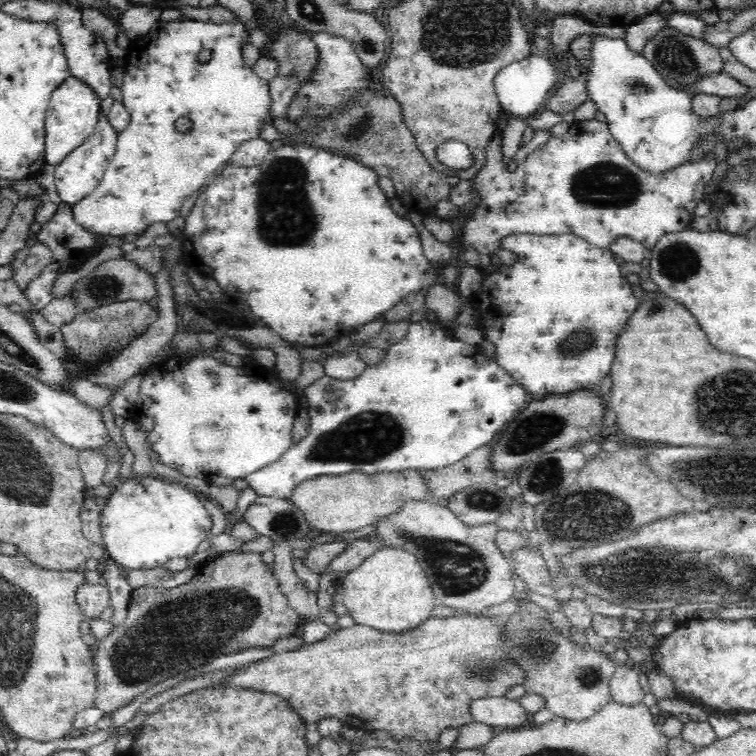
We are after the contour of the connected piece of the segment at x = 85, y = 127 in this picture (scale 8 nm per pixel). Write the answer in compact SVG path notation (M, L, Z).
M70 76L52 94L45 118L45 156L47 164L57 165L94 132L100 114L100 97L86 82Z

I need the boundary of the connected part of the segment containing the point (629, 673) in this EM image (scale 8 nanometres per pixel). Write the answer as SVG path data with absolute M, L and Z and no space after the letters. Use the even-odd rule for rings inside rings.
M631 663L617 665L609 684L614 702L626 706L643 702L645 693L640 684L640 673L640 669Z

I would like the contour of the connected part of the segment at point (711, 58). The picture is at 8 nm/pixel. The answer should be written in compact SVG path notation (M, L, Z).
M670 27L658 32L656 38L650 38L650 42L646 42L642 54L668 82L680 86L690 86L700 78L706 78L706 76L716 74L716 72L724 72L722 56L716 46Z

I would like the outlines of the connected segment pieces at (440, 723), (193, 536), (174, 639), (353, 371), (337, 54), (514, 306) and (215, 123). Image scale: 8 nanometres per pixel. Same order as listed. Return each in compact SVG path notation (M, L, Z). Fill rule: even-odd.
M455 614L453 617L438 618L432 616L427 618L422 625L416 626L412 630L398 633L386 633L380 630L375 630L370 626L355 624L352 628L341 628L336 632L330 632L324 640L314 642L310 645L304 645L302 648L297 648L295 651L281 651L274 653L268 658L244 665L237 672L230 673L222 684L231 686L232 688L250 688L259 690L260 692L270 692L281 696L287 700L287 703L302 717L308 725L314 726L320 719L336 717L340 719L345 726L356 726L356 728L365 728L368 731L384 730L394 735L396 739L414 739L422 744L426 741L438 741L438 737L442 730L448 727L459 728L462 724L474 722L470 703L477 698L486 697L504 697L506 692L515 684L523 684L525 672L518 670L519 664L512 664L508 660L505 652L502 652L502 634L504 634L505 621L492 622L490 617L484 617L481 614Z
M134 476L132 479L129 479L124 484L119 484L117 487L113 488L112 494L101 502L101 513L100 513L100 523L102 530L102 545L104 546L107 557L112 559L123 570L129 571L132 569L155 569L157 567L162 568L168 560L172 558L186 558L192 556L196 553L196 548L198 545L205 539L210 538L211 530L213 527L212 517L208 510L204 507L204 504L200 501L200 495L194 491L189 491L186 486L180 485L178 482L169 483L164 478L157 476L154 477L141 477Z
M234 550L222 553L214 561L206 561L188 583L172 589L156 590L152 585L134 589L126 620L102 640L95 652L97 691L94 707L111 715L152 685L167 678L189 673L218 657L245 648L273 646L278 640L293 635L294 630L304 622L288 604L279 582L278 567L270 568L258 553Z
M353 344L341 353L333 354L323 362L325 374L340 380L356 378L366 370L367 364L358 357L359 348Z
M322 32L312 34L312 38L318 48L320 60L316 64L315 74L303 84L303 88L296 93L288 106L286 117L290 122L306 115L327 115L341 111L348 99L371 86L369 71L355 54L350 40Z
M572 233L510 234L500 245L515 252L518 262L512 266L495 267L491 264L486 269L481 268L482 287L471 300L478 312L477 328L495 346L494 359L518 384L524 386L530 398L566 394L580 389L598 392L603 378L610 375L616 336L622 334L626 322L630 320L630 314L634 314L638 308L638 298L634 296L628 279L622 276L614 253L609 248L598 248ZM582 328L590 330L596 336L596 346L592 346L582 356L562 356L558 348L560 342Z
M184 19L179 22L162 23L159 21L152 29L138 39L131 42L127 49L127 61L125 66L126 73L124 82L120 90L123 95L123 103L130 113L131 120L128 127L116 133L116 152L112 161L108 163L102 180L98 186L86 198L72 205L72 216L78 225L84 230L99 235L110 235L123 238L133 238L144 233L146 228L154 222L170 222L174 218L178 218L182 202L187 196L196 190L202 190L215 174L218 174L221 168L229 164L233 155L237 152L238 146L246 140L258 138L264 118L271 118L271 98L269 82L257 76L251 66L244 62L244 46L250 44L249 33L246 25L238 20L237 23L229 24L213 24L208 22L199 22L196 20ZM210 49L212 58L206 62L198 60L198 54L202 50ZM181 116L187 116L192 121L192 128L187 133L182 133L176 129L174 122Z

